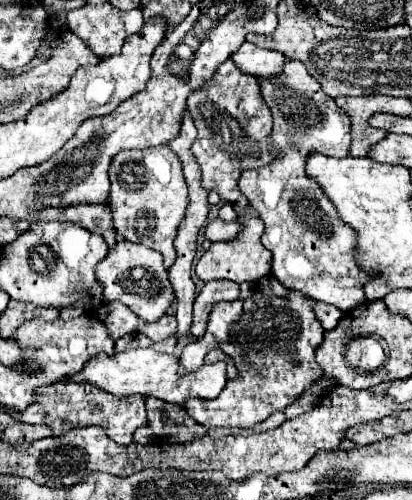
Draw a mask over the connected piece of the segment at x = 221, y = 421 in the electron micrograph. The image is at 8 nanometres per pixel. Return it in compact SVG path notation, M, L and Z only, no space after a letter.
M254 290L246 300L214 304L206 334L194 340L192 346L186 346L180 356L180 374L200 368L208 350L218 344L236 362L240 378L228 380L216 400L190 398L186 402L186 412L208 428L252 428L266 420L268 414L292 404L322 376L322 370L314 360L314 348L322 344L324 328L316 318L314 304L314 298L300 294L298 290L290 290L284 298L266 296L262 290Z

